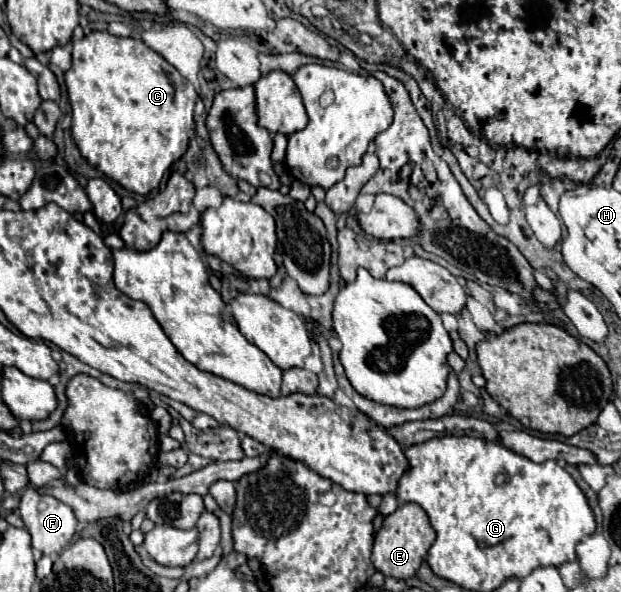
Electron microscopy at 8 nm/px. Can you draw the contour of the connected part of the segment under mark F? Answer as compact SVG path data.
M27 487L27 491L23 493L23 499L19 503L19 513L21 513L21 519L27 527L27 531L33 537L33 547L37 551L41 551L43 555L61 553L71 543L73 535L77 533L75 511L67 503L61 503L59 499L55 499L51 495L39 495L33 487Z

